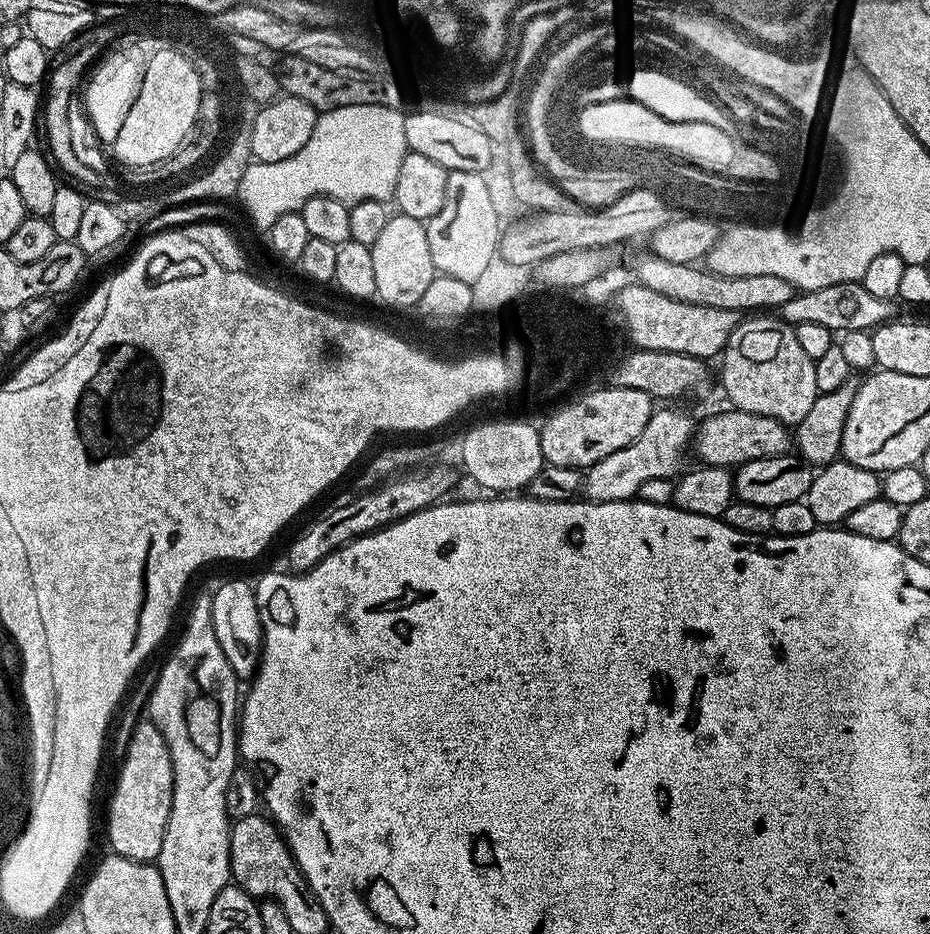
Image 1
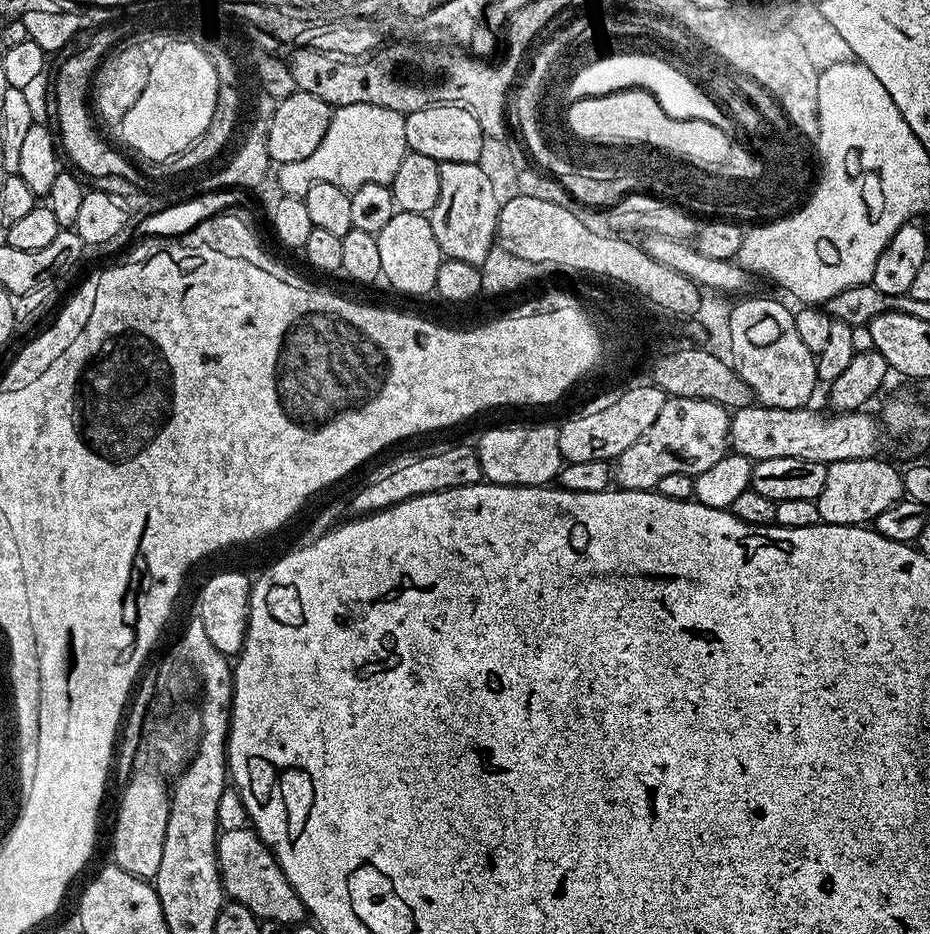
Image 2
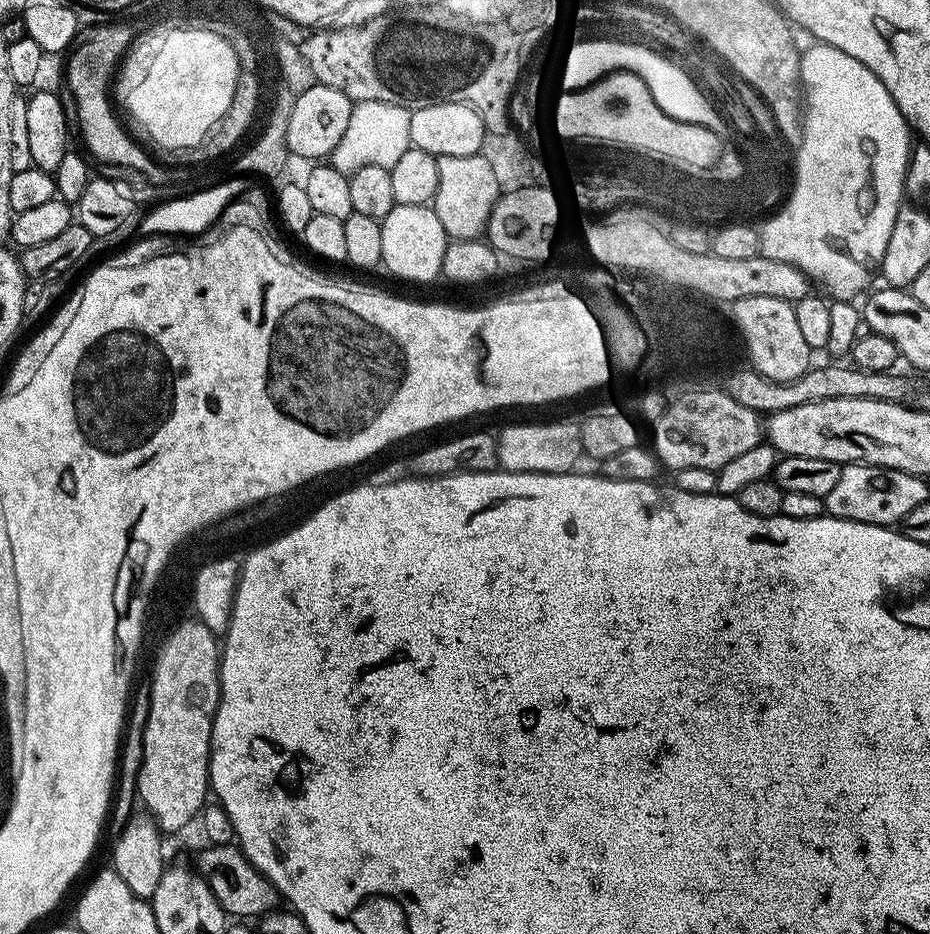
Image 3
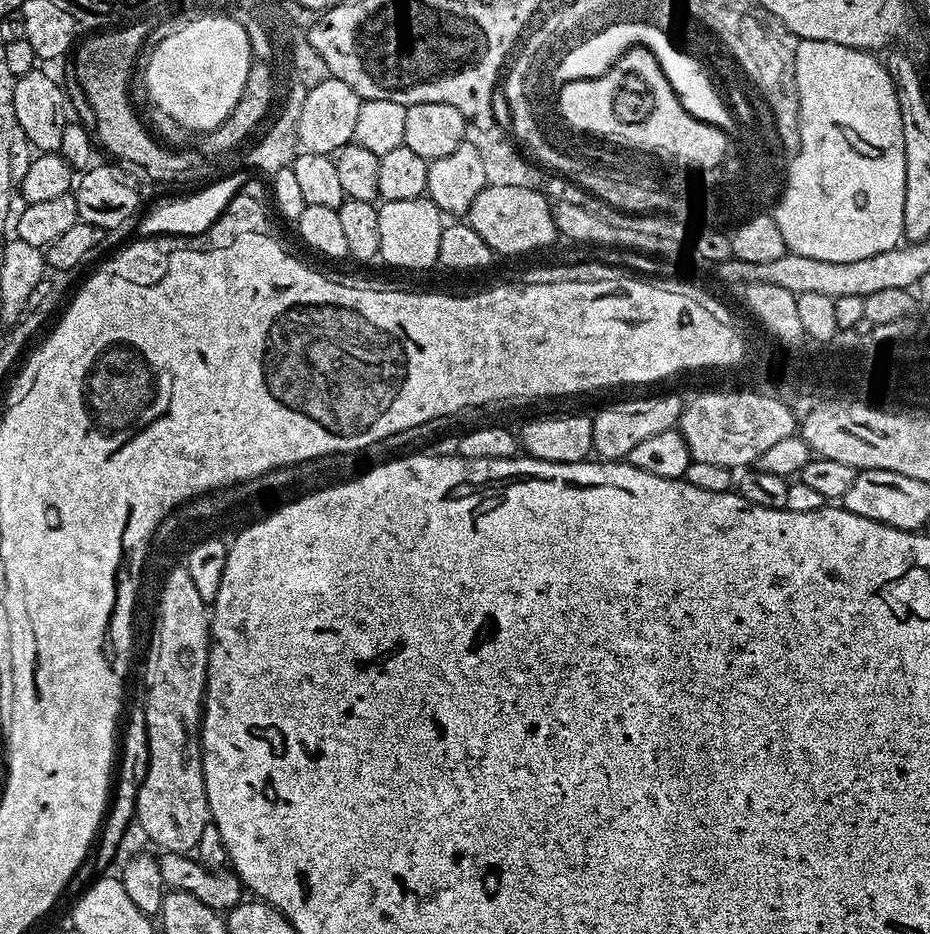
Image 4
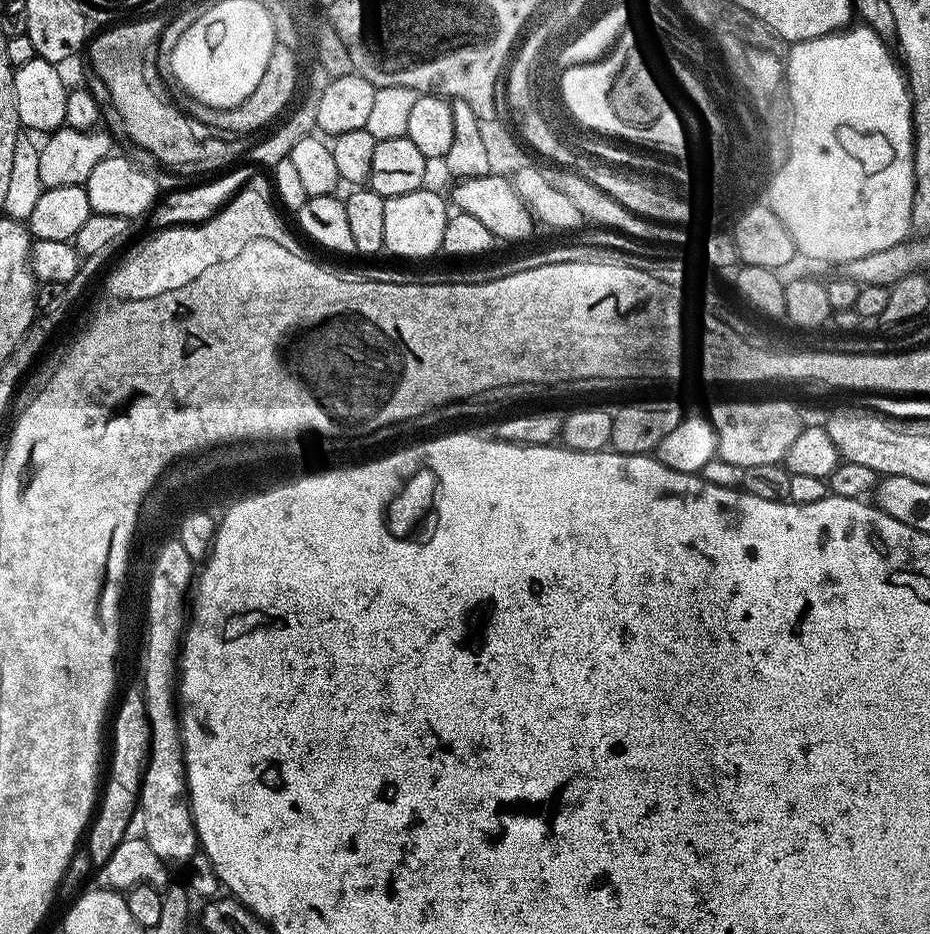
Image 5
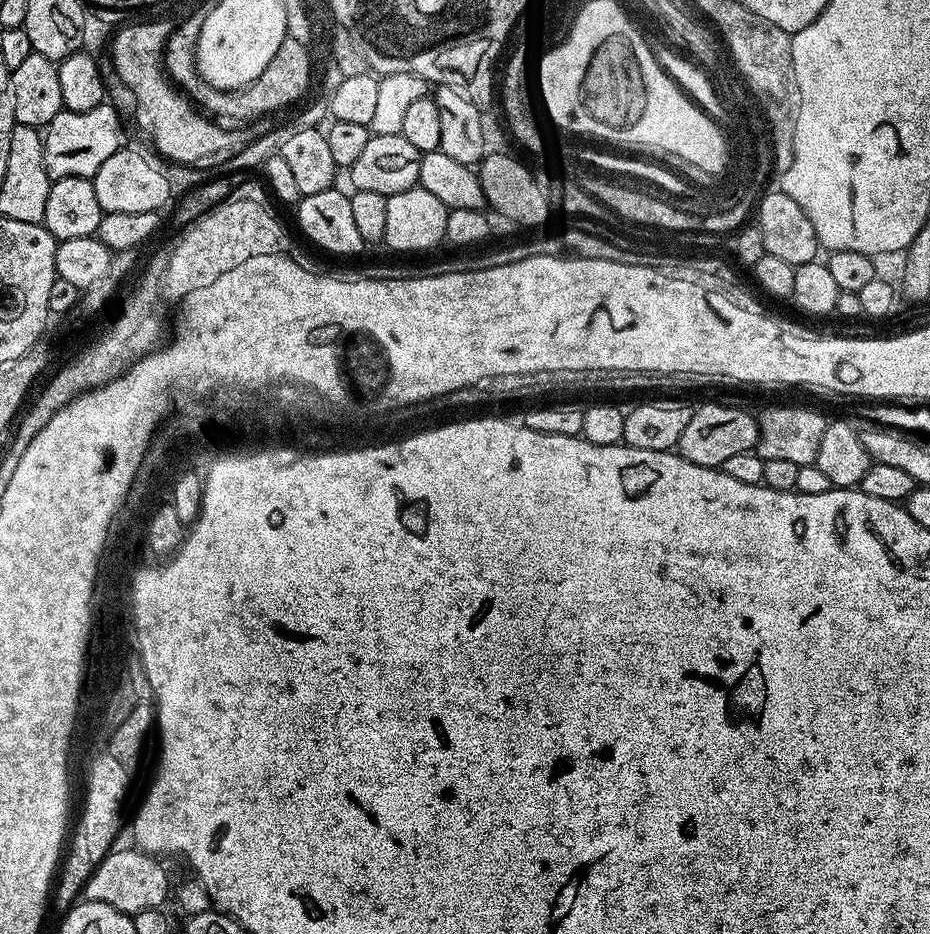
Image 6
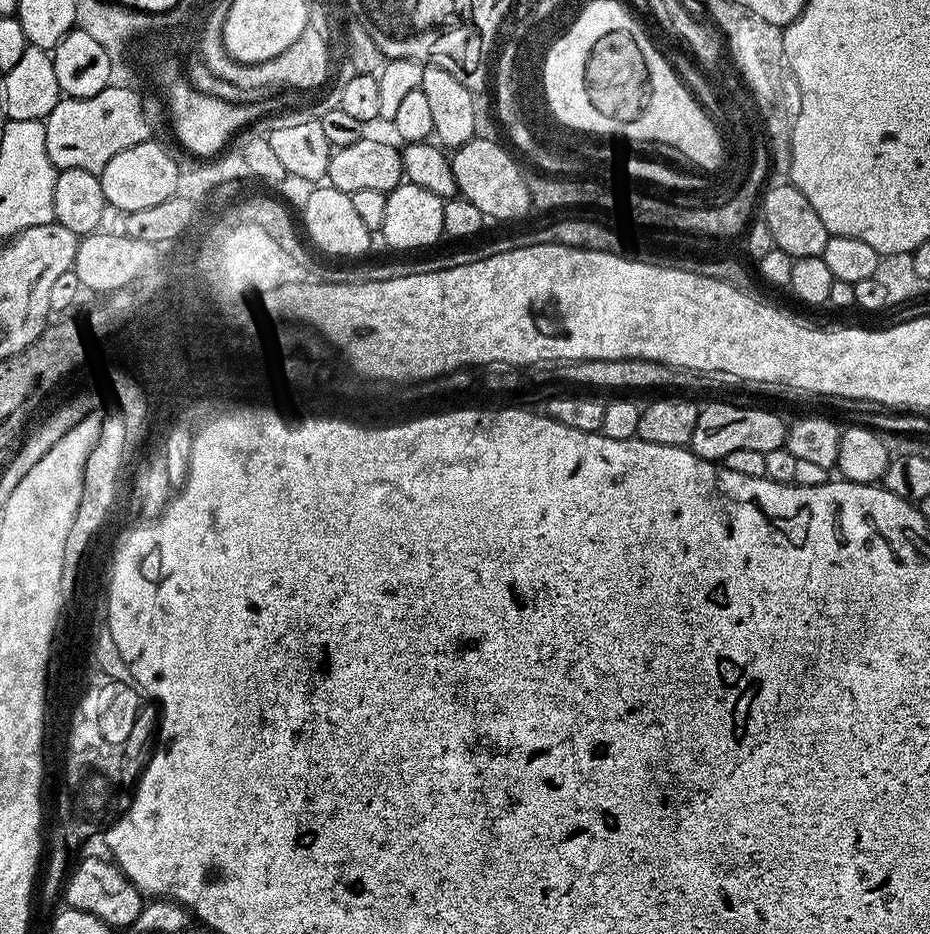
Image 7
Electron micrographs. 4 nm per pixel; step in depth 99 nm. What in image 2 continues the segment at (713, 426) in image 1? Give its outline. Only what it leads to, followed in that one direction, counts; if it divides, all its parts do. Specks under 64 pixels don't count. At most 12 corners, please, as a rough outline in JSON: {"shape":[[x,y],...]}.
{"shape":[[867,411],[731,413],[731,451],[753,462],[871,460],[882,428]]}

